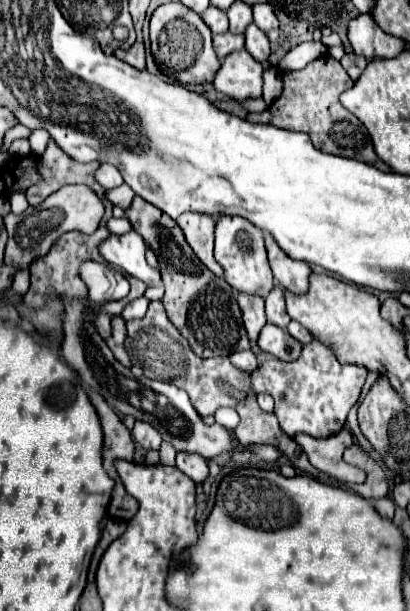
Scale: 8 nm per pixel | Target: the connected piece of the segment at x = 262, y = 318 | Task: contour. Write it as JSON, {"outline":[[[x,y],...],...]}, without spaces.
{"outline":[[[240,293],[238,295],[238,305],[242,311],[242,321],[248,331],[250,341],[254,343],[258,339],[260,329],[266,325],[266,315],[264,315],[264,299],[258,295],[250,293]]]}

